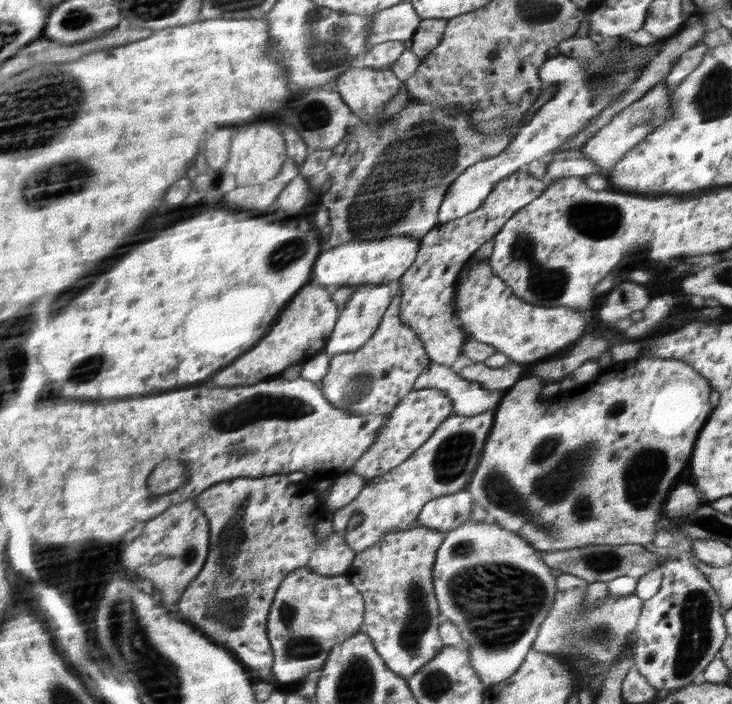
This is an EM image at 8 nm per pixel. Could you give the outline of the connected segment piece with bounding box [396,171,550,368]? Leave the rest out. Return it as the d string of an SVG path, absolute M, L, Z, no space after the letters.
M526 172L510 174L496 183L486 200L474 212L444 224L439 223L430 230L429 235L420 238L416 262L396 280L398 293L402 291L400 319L422 339L428 357L436 364L452 368L465 342L464 332L455 325L456 318L452 309L452 297L459 273L478 248L494 237L515 212L529 205L550 186L546 183L546 180L542 182Z

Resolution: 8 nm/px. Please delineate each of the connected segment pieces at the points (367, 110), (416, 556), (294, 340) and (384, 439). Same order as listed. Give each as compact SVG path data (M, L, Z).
M353 66L340 75L336 90L358 118L368 120L383 112L398 93L400 83L391 68Z
M418 524L411 527L410 530L388 532L370 548L356 552L351 569L344 573L344 576L355 583L366 599L363 632L370 636L375 644L375 649L387 663L387 666L405 679L412 678L422 666L426 666L428 662L432 661L445 646L439 635L439 601L434 594L432 576L436 552L438 552L438 547L442 544L444 537L444 532L424 528Z
M303 286L299 294L288 302L288 306L286 306L288 314L280 314L284 318L276 320L276 324L260 340L256 350L252 348L252 352L244 353L239 357L240 362L236 358L236 361L232 362L230 366L226 366L226 370L220 370L215 375L220 378L212 378L210 386L230 388L254 385L273 378L300 361L306 362L322 352L332 330L335 330L335 323L339 316L338 306L331 299L331 295L332 290L327 287Z
M425 389L416 391L403 398L397 408L390 412L389 420L380 430L375 444L362 454L359 462L350 470L366 479L381 477L410 458L422 444L432 436L432 432L455 414L453 400L444 390Z

